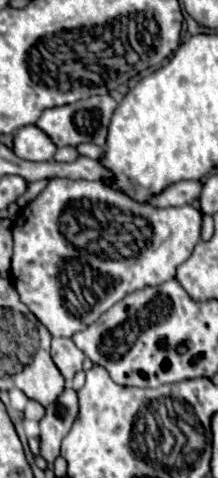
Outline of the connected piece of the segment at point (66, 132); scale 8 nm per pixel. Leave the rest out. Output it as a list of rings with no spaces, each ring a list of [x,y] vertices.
[[[100,95],[100,97],[88,97],[84,101],[76,101],[72,105],[62,105],[62,107],[52,107],[46,109],[40,119],[36,121],[36,125],[48,133],[48,137],[52,137],[52,141],[58,147],[66,147],[72,145],[76,147],[78,143],[96,143],[100,147],[106,145],[106,131],[110,125],[110,117],[116,109],[116,101],[110,95]]]

